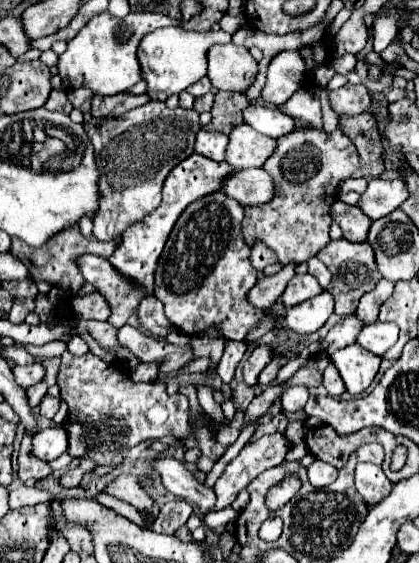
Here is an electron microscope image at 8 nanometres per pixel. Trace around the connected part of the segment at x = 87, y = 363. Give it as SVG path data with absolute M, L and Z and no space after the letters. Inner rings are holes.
M70 352L62 354L62 366L58 372L58 386L60 386L60 396L68 404L70 410L78 410L78 418L70 418L64 426L70 430L70 450L68 454L74 458L80 458L84 454L94 454L94 452L122 452L124 448L132 448L144 440L156 440L162 436L174 436L176 440L186 442L188 438L194 438L194 426L188 410L188 398L184 394L166 394L166 386L160 380L154 382L142 382L136 384L130 380L130 374L124 372L118 364L106 364L94 354L84 354L84 356L74 356Z

